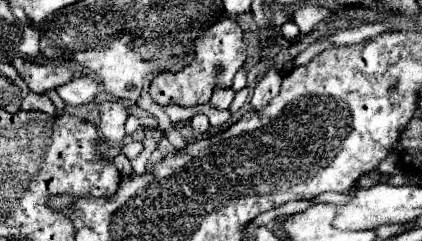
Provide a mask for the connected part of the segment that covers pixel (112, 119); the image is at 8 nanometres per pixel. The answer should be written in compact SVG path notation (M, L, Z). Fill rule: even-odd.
M106 102L100 108L102 122L98 126L98 134L110 142L110 144L120 144L124 140L124 122L128 118L126 106L120 102Z

